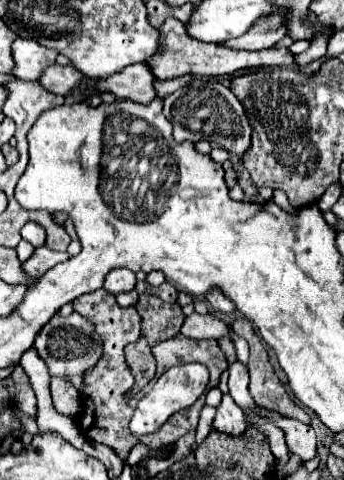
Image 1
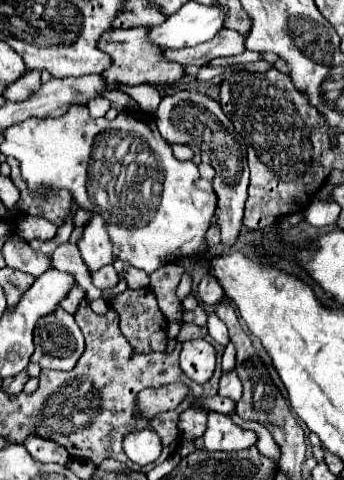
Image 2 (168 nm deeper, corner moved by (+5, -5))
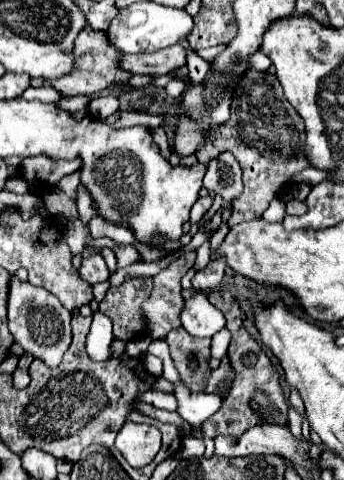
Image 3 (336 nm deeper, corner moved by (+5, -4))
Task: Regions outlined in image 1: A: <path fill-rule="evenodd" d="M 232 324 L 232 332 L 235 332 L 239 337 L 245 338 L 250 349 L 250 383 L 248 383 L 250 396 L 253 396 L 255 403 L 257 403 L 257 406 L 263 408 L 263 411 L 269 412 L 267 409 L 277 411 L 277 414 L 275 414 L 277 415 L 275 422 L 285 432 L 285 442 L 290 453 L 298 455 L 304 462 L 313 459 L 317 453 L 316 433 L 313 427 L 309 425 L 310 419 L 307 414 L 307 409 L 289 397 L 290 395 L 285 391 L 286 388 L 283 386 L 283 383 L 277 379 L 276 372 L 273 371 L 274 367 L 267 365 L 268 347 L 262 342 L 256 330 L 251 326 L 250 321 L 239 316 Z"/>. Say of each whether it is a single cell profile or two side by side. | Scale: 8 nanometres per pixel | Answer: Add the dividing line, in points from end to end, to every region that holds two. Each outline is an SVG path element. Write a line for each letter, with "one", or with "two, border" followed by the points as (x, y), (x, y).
A: two, border (277, 416), (290, 416), (308, 424)

